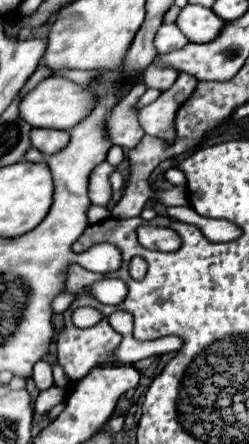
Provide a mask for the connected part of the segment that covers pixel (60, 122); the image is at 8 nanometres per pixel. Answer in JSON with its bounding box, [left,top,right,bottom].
[18,76,92,130]

